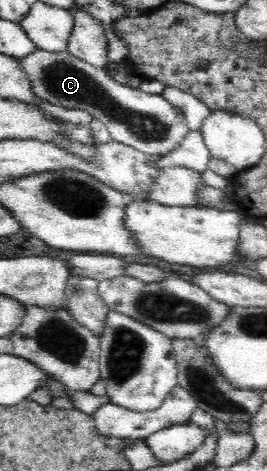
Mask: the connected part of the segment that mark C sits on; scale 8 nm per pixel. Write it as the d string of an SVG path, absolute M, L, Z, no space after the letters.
M37 48L32 54L20 58L20 63L32 83L34 105L40 104L40 100L46 100L57 106L84 110L107 126L111 140L131 146L144 154L156 154L159 157L170 154L182 144L194 126L162 93L148 94L142 92L140 87L130 88L116 82L106 68L98 68L70 56L67 50L48 52Z

